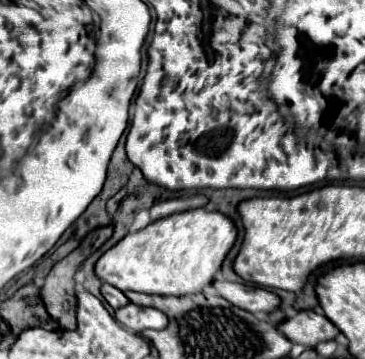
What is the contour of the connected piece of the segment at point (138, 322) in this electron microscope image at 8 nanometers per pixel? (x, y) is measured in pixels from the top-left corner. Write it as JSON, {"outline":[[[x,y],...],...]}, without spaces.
{"outline":[[[134,303],[116,309],[114,317],[120,325],[136,333],[142,333],[144,329],[166,329],[168,325],[168,317],[162,311],[152,307],[138,307]]]}

